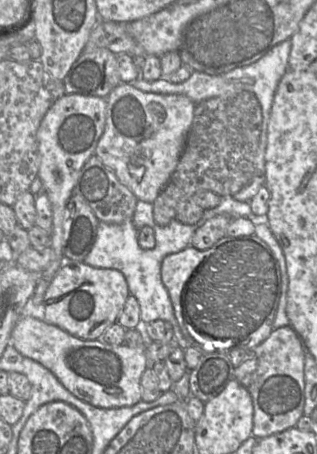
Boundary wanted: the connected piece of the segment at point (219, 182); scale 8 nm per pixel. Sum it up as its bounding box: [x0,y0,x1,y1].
[153,92,262,226]

